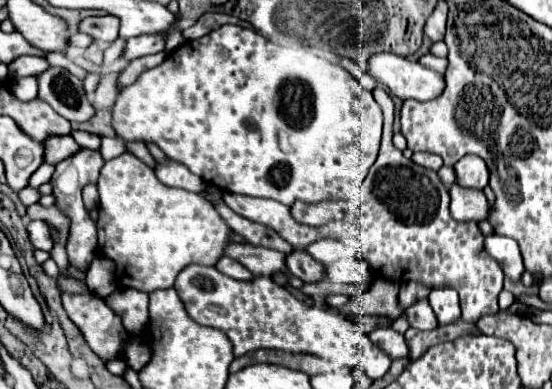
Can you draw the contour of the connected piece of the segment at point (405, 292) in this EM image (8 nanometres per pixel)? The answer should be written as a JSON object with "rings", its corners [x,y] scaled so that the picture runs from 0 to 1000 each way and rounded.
{"rings":[[[755,725],[730,730],[726,746],[723,746],[723,781],[726,787],[741,787],[755,766],[774,766],[774,756],[777,756],[777,740],[766,735],[766,730],[755,730]]]}

